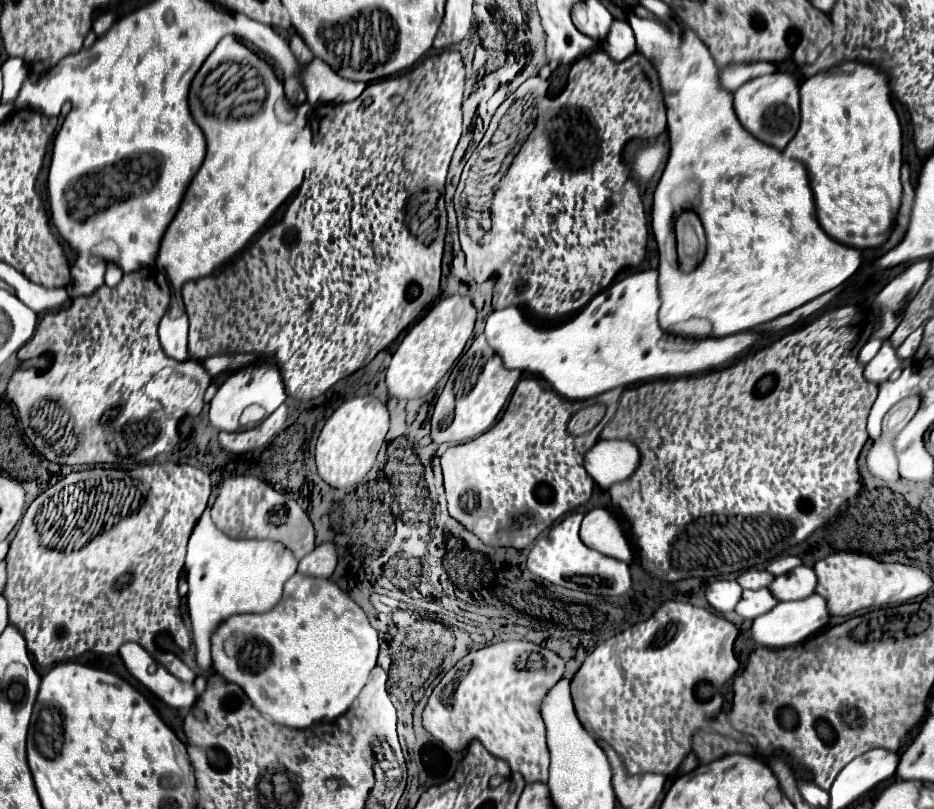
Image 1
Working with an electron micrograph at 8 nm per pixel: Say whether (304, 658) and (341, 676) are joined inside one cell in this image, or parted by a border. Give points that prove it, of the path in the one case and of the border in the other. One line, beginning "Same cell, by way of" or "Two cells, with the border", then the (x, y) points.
Same cell, by way of (324, 662)

